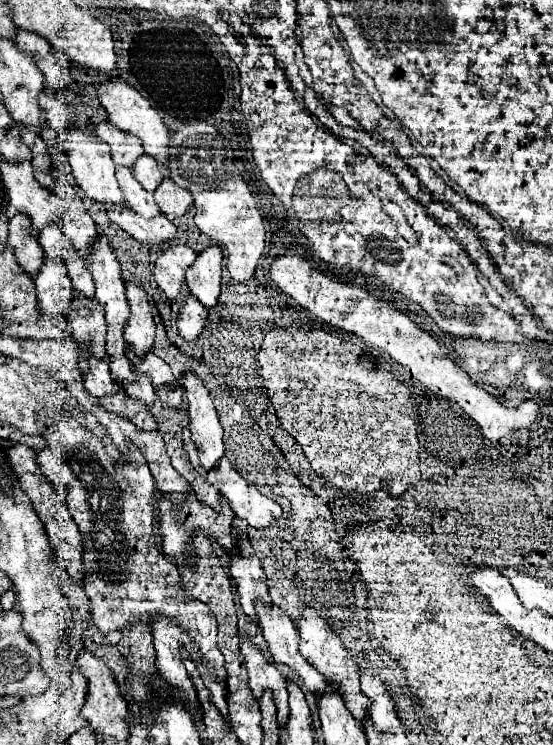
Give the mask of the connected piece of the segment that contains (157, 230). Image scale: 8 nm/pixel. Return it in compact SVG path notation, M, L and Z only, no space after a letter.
M108 206L106 212L112 222L116 222L124 232L128 232L142 244L162 244L176 234L176 226L168 218L164 218L164 214L146 220L128 206Z

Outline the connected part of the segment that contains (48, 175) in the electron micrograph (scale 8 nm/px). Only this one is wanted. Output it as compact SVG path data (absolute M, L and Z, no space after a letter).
M20 126L20 136L24 140L26 146L30 146L32 150L32 166L34 166L34 174L38 178L38 182L46 188L50 188L54 184L54 178L52 178L52 156L46 148L46 144L42 142L42 138L28 130L26 126Z

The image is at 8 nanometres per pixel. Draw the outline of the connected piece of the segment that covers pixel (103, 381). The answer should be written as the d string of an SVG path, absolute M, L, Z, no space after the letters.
M88 356L88 372L84 374L84 386L92 396L104 396L110 392L118 392L116 382L112 382L108 362L106 360L94 360Z

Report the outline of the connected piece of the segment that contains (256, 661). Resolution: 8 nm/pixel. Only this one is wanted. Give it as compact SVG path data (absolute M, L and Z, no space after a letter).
M242 634L240 638L240 652L248 668L248 682L250 682L254 696L260 698L262 692L268 688L278 708L278 724L284 726L284 722L288 720L288 692L286 692L284 676L276 670L274 664L270 664L260 654L260 648L250 640L248 634Z

